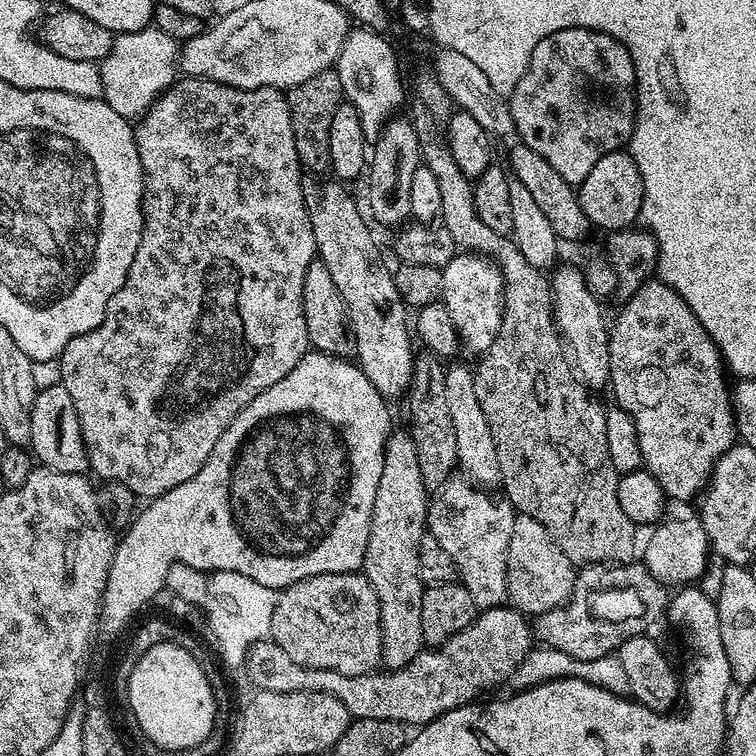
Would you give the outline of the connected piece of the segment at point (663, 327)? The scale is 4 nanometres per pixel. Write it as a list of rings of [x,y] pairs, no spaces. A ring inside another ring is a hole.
[[[659,278],[643,284],[629,300],[623,301],[621,308],[624,309],[617,314],[616,321],[611,321],[608,330],[610,392],[616,395],[619,408],[634,418],[643,467],[658,478],[665,497],[672,499],[673,496],[676,500],[699,497],[712,479],[715,465],[738,440],[724,357],[710,334],[706,334],[702,322],[698,322],[694,310]]]

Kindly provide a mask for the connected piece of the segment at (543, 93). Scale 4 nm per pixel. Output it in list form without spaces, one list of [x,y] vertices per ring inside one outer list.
[[[563,28],[546,38],[542,38],[542,42],[538,42],[538,46],[534,46],[534,50],[530,54],[530,62],[525,64],[522,78],[516,80],[514,90],[511,96],[507,97],[507,102],[510,114],[514,118],[515,135],[518,137],[519,143],[530,146],[530,150],[542,154],[542,158],[546,158],[546,162],[550,162],[550,166],[554,166],[554,170],[558,170],[558,174],[566,183],[579,186],[586,178],[586,174],[590,174],[590,170],[594,170],[594,162],[598,162],[598,158],[611,152],[621,151],[632,138],[632,127],[636,121],[634,62],[626,50],[626,46],[622,46],[613,36],[608,36],[605,32],[596,32],[593,28]]]

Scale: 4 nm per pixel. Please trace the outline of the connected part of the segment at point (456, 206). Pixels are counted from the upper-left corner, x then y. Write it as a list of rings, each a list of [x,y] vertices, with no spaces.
[[[427,127],[419,129],[420,158],[423,167],[431,170],[434,178],[438,178],[440,197],[442,197],[442,210],[438,217],[439,223],[450,234],[450,238],[454,238],[457,249],[468,254],[490,258],[497,270],[500,271],[500,277],[504,283],[504,302],[500,313],[500,329],[494,338],[494,342],[479,357],[480,365],[475,365],[472,377],[474,378],[474,395],[478,397],[478,406],[482,406],[482,414],[486,414],[486,422],[490,422],[490,434],[494,434],[494,446],[498,450],[500,484],[502,489],[504,488],[505,494],[508,495],[505,496],[507,503],[511,504],[519,515],[529,516],[538,522],[542,522],[542,526],[546,526],[550,538],[554,538],[554,542],[558,542],[562,554],[566,554],[566,558],[570,558],[572,564],[577,566],[607,564],[611,566],[633,563],[638,556],[638,544],[636,548],[638,528],[637,525],[630,522],[630,518],[626,518],[622,506],[618,506],[618,473],[614,470],[614,462],[610,462],[610,450],[606,450],[605,409],[600,408],[598,401],[591,400],[588,397],[590,395],[589,389],[578,379],[569,357],[566,355],[565,345],[561,341],[560,333],[556,330],[556,322],[552,315],[552,286],[549,277],[541,269],[530,266],[530,262],[526,262],[526,257],[522,255],[522,250],[518,250],[518,246],[513,242],[511,235],[503,236],[498,234],[498,230],[490,230],[490,226],[486,226],[486,222],[482,222],[482,218],[478,218],[478,210],[474,210],[473,181],[468,180],[466,174],[462,174],[462,170],[458,170],[458,165],[454,163],[454,154],[450,154],[448,149],[447,139],[444,139],[435,127]]]

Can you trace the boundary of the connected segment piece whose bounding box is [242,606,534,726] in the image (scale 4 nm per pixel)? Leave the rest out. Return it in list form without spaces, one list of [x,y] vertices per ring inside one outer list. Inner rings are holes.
[[[511,606],[483,609],[469,628],[454,634],[454,638],[435,650],[421,650],[401,668],[367,672],[365,676],[307,668],[294,662],[275,640],[265,638],[248,647],[242,672],[248,675],[253,689],[261,692],[325,692],[346,706],[349,717],[382,718],[405,726],[423,726],[463,704],[473,703],[487,688],[503,680],[505,683],[511,677],[518,662],[534,647],[533,629],[524,620],[527,620],[525,613]]]

